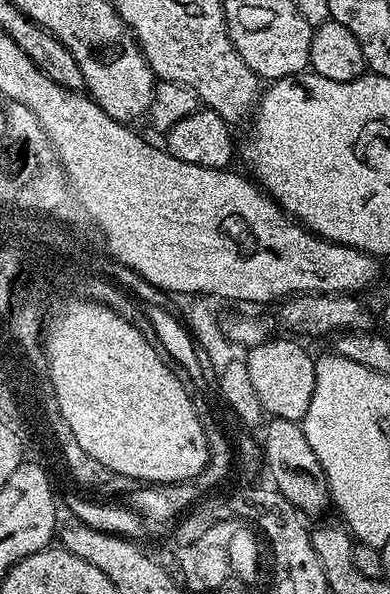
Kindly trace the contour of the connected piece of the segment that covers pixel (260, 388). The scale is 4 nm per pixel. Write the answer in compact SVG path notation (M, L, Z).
M285 338L270 340L252 346L246 351L245 361L249 368L249 380L261 399L264 411L271 418L302 423L305 412L309 412L309 400L313 400L315 383L315 358L303 346Z

